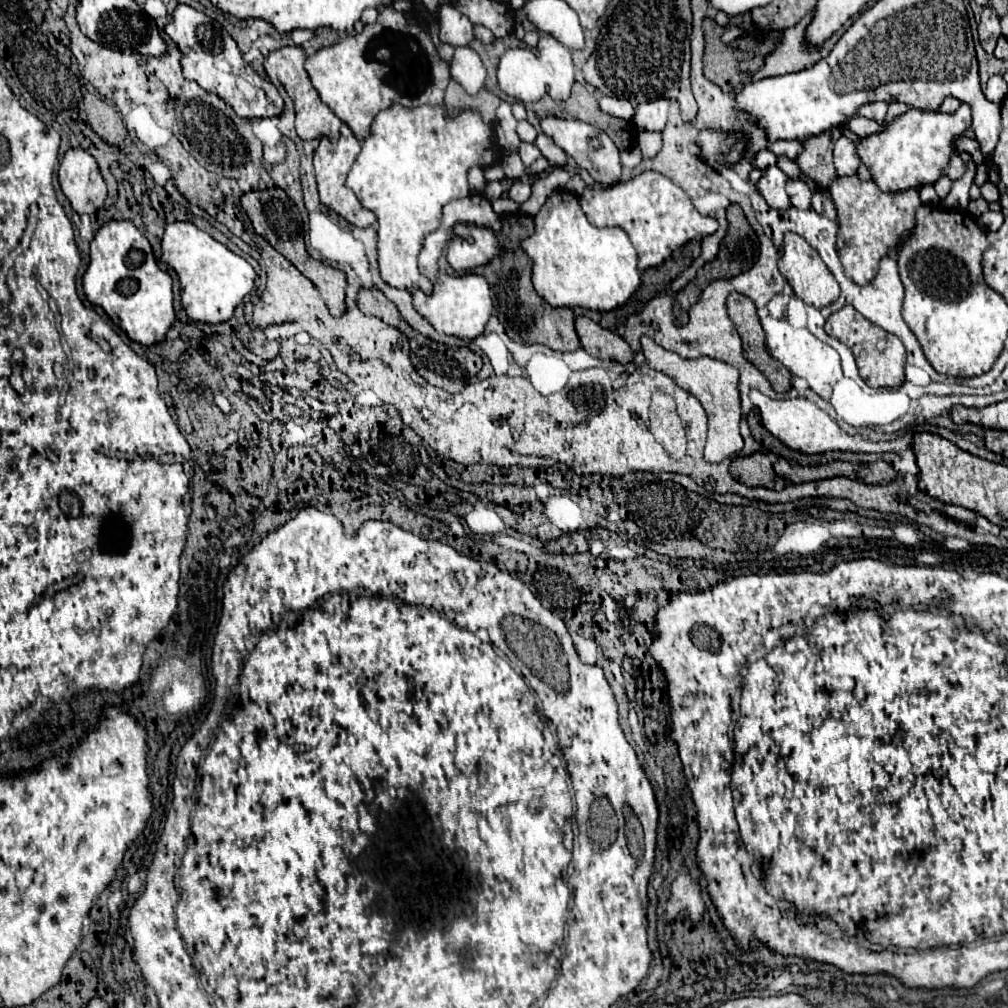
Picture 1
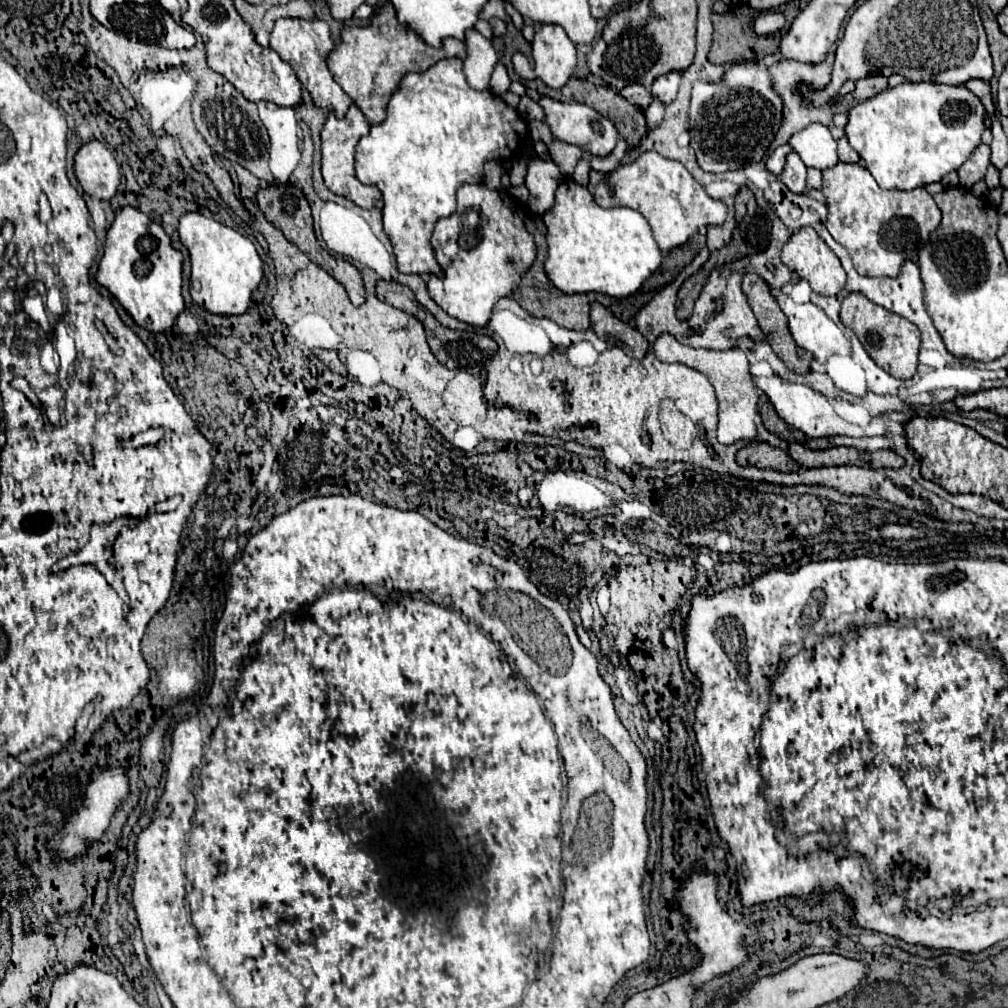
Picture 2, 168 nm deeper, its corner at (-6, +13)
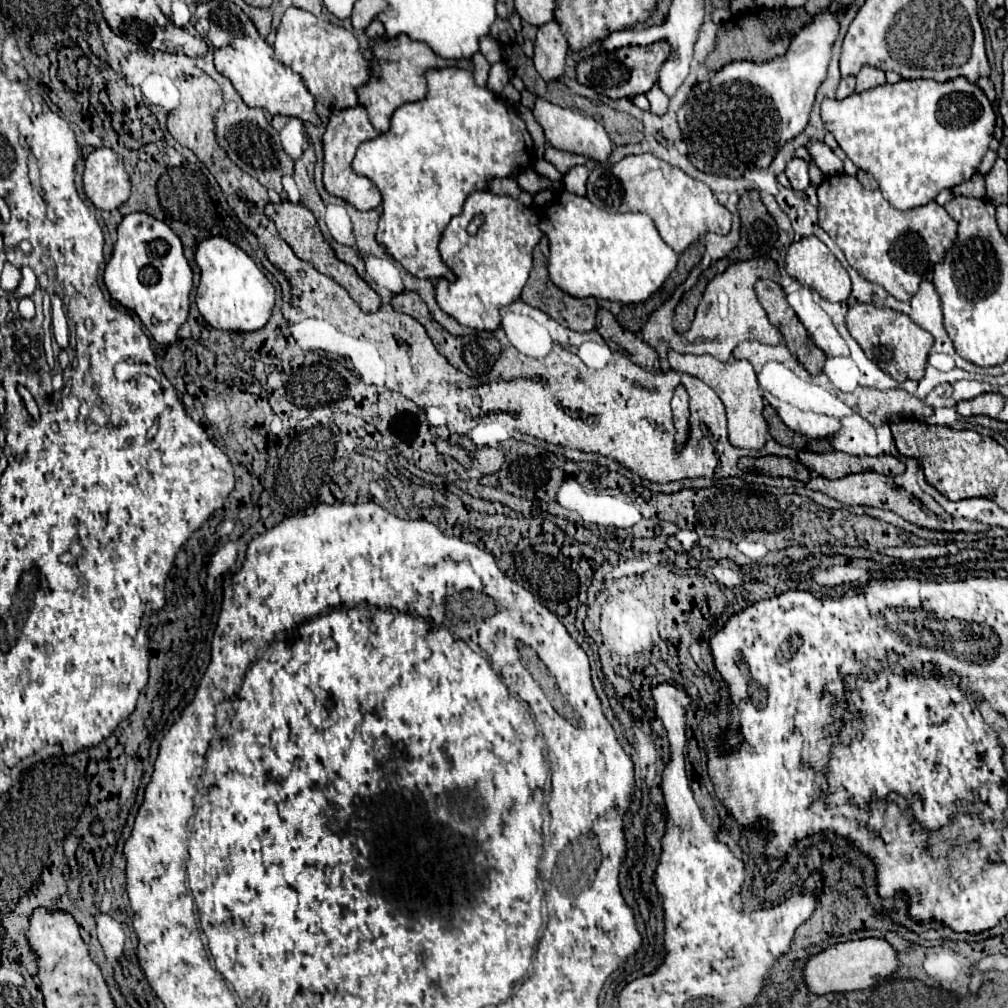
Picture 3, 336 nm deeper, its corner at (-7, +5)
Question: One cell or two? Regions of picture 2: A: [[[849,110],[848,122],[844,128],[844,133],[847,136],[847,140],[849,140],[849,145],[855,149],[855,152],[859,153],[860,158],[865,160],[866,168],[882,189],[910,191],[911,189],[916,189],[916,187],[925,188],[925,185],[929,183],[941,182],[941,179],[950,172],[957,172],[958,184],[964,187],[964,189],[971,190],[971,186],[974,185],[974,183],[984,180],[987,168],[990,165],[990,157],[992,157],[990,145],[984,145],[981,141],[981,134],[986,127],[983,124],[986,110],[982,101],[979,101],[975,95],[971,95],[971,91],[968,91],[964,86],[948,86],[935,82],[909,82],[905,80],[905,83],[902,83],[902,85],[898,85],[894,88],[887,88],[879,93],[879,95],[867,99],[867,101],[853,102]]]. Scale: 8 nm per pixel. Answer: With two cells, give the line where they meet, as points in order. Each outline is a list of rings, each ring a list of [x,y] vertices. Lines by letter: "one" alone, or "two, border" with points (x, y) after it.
A: two, border (981, 143), (956, 169), (957, 171)

